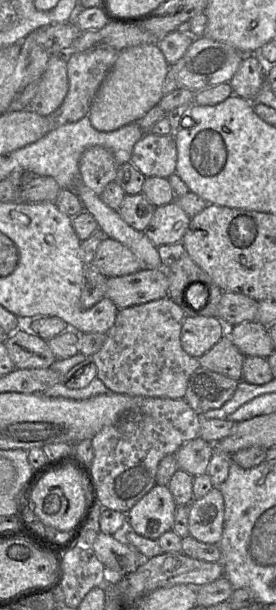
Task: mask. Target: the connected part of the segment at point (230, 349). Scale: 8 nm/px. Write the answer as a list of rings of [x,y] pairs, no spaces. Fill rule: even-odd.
[[[226,334],[198,359],[201,367],[240,381],[245,357]]]

